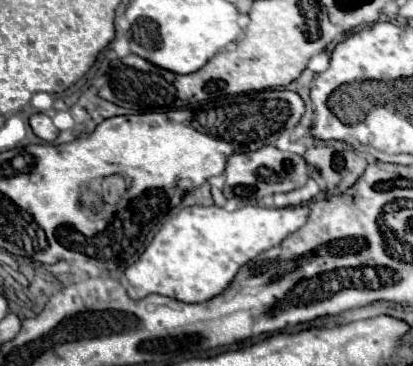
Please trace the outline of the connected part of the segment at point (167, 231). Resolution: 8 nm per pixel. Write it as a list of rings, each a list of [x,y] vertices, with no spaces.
[[[266,195],[250,203],[242,201],[235,211],[226,211],[218,205],[180,209],[160,227],[138,261],[124,269],[128,295],[132,299],[144,299],[158,293],[172,299],[178,297],[184,303],[202,303],[222,293],[244,263],[278,245],[286,235],[306,223],[308,205],[279,209],[273,204],[273,196]]]

